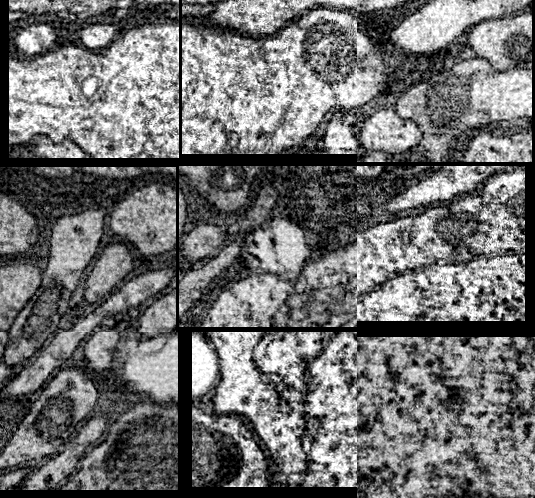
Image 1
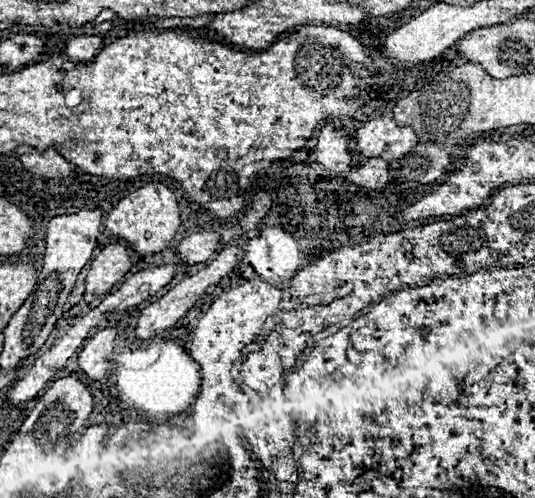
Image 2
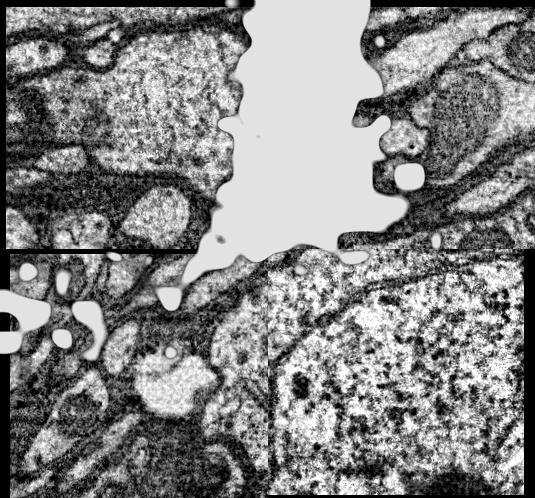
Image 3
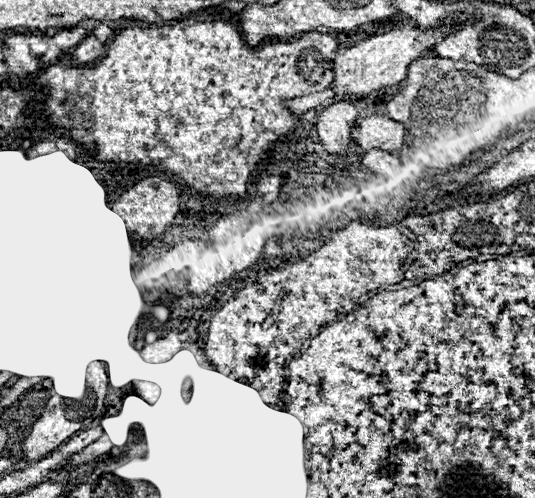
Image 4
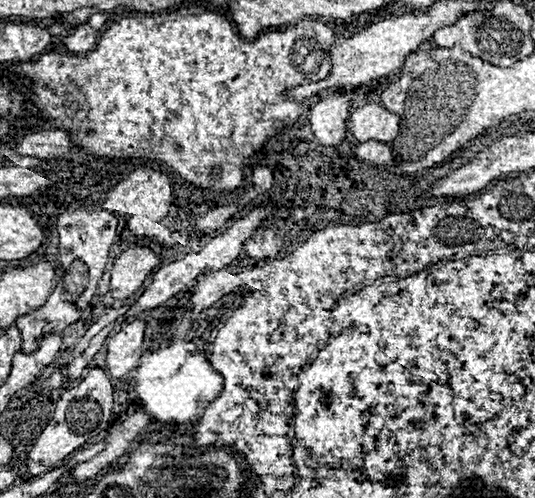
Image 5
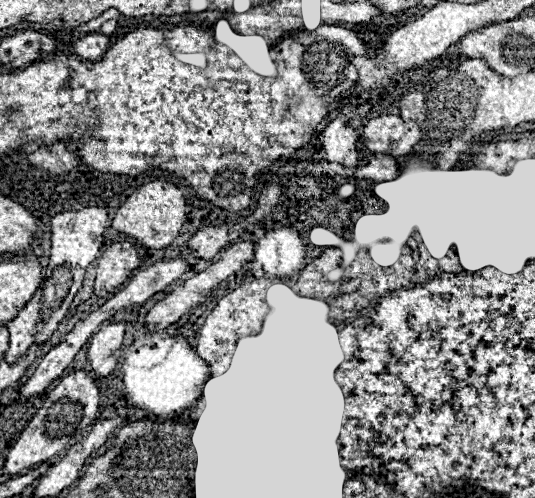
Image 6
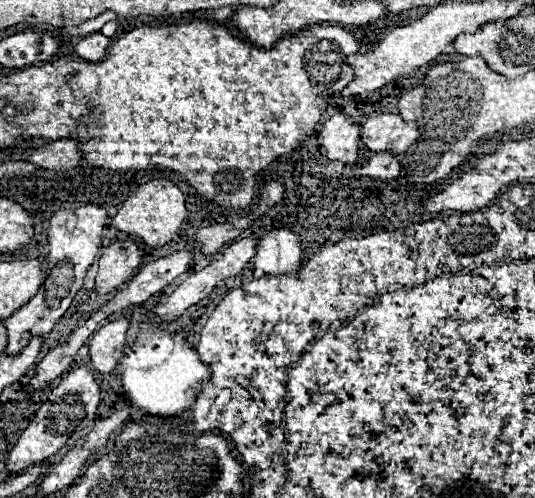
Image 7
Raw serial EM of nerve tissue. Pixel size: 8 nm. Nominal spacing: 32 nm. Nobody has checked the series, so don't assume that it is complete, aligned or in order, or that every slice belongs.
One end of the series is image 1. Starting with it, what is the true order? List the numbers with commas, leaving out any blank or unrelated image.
1, 2, 6, 7, 3, 5, 4

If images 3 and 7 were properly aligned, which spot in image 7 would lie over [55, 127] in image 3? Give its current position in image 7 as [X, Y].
[49, 120]

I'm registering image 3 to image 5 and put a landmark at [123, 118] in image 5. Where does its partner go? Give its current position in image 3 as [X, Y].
[142, 132]

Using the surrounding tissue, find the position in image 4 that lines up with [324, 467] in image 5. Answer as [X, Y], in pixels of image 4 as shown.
[318, 457]

